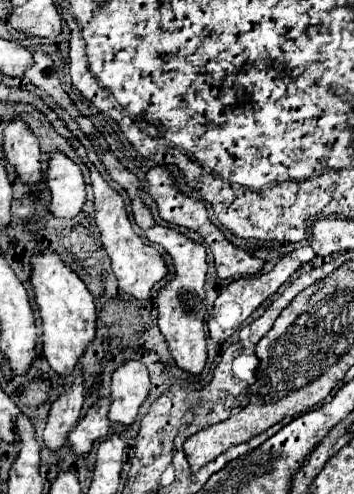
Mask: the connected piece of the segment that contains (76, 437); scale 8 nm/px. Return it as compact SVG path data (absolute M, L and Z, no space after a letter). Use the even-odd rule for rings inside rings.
M107 397L99 399L87 411L87 415L81 419L77 429L69 433L69 443L71 443L73 455L87 457L91 447L93 447L93 443L109 433L109 419L107 419L109 405L111 405L111 401Z

